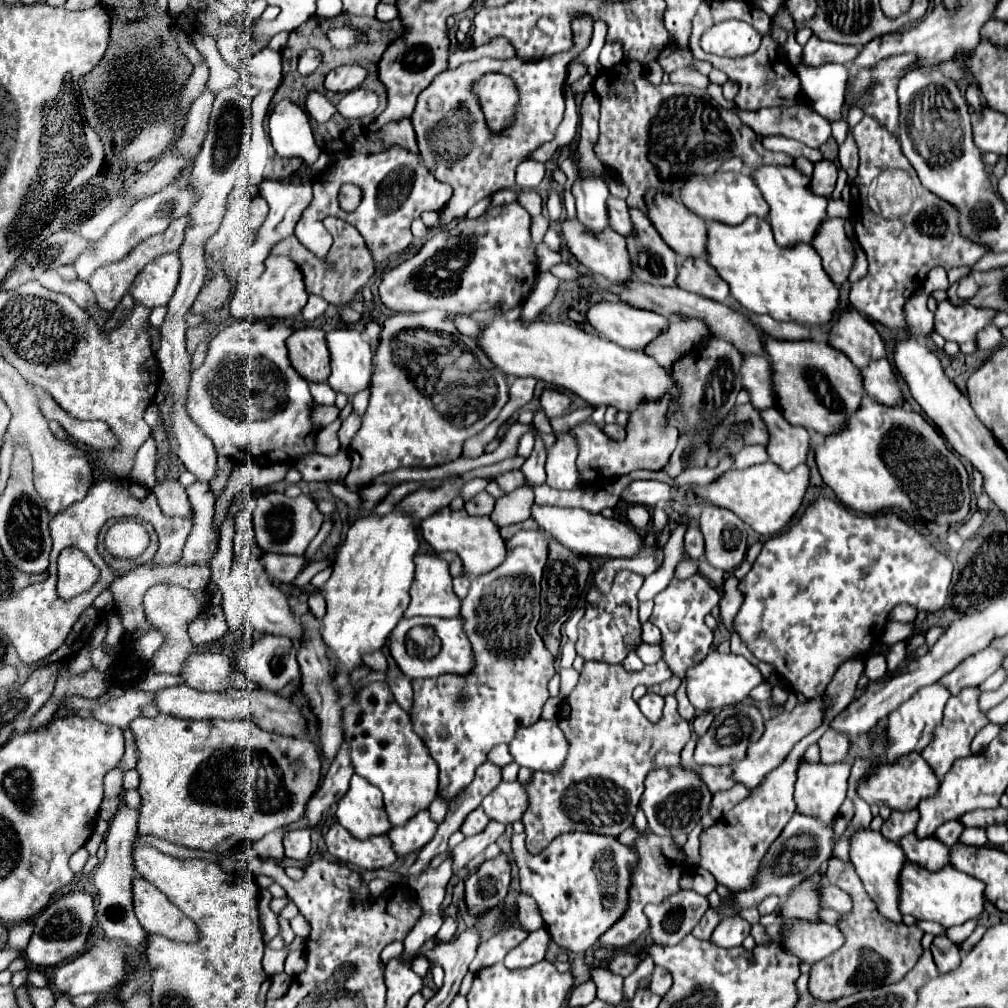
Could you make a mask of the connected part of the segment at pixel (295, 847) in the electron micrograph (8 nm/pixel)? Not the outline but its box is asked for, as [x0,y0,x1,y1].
[283,828,311,860]

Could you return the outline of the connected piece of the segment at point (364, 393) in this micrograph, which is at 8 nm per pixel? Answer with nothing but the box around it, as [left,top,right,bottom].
[353,388,369,414]

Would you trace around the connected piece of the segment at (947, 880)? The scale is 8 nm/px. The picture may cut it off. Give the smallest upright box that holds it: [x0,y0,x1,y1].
[899,862,983,926]

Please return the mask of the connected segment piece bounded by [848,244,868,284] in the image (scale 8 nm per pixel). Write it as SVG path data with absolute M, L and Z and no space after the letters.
M852 244L855 252L855 262L850 271L848 282L855 283L867 273L868 262L866 255L858 244Z

